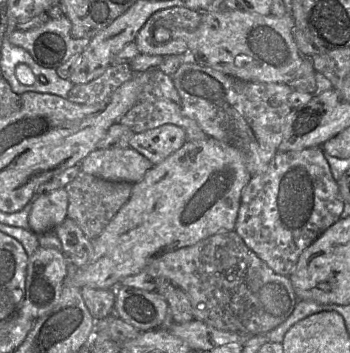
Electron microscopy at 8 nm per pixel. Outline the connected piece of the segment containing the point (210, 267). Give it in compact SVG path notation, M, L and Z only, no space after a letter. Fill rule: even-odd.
M234 230L221 232L193 246L168 252L152 261L140 273L123 278L119 286L155 291L158 279L170 280L188 295L195 320L242 336L266 335L288 319L299 300L289 277L276 274L247 247Z

